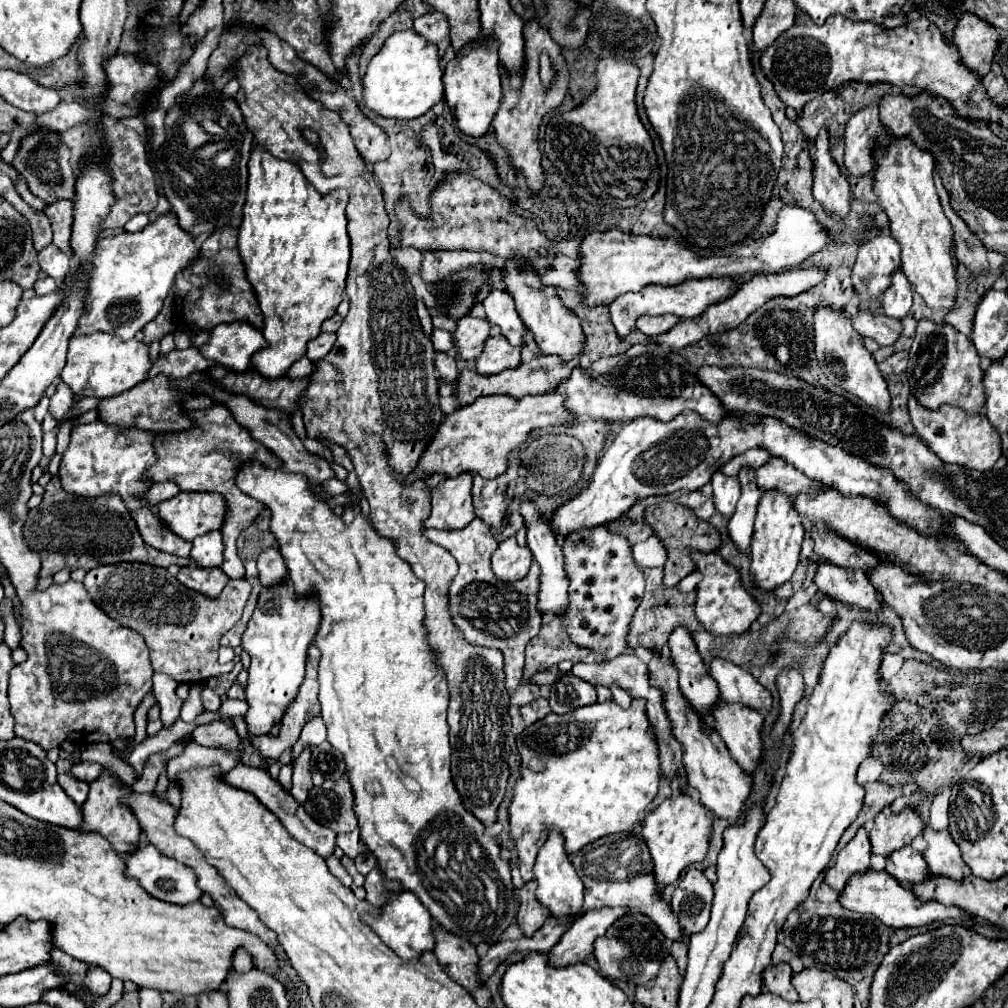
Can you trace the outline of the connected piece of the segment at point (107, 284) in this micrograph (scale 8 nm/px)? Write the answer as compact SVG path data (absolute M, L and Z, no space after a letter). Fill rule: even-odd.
M172 213L158 217L138 233L120 233L100 239L90 259L92 273L78 333L90 335L96 331L112 333L122 339L132 339L148 321L152 321L168 295L178 271L188 267L198 257L194 237L180 231Z

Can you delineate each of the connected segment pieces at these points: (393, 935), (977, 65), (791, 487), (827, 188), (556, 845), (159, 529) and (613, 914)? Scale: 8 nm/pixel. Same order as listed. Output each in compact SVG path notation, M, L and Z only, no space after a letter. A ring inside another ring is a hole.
M398 893L398 895L390 895L388 903L380 909L380 917L370 917L364 915L364 921L380 935L380 939L392 947L400 957L404 959L416 959L420 957L420 953L432 951L434 949L434 933L432 933L432 917L430 913L424 909L424 905L420 905L420 899L412 893Z
M964 13L954 29L952 43L958 47L964 65L974 69L978 75L986 75L992 67L1000 35L984 19Z
M772 459L770 463L756 469L756 481L760 489L778 489L786 495L792 493L808 493L810 497L816 497L820 489L826 489L826 485L820 485L820 481L812 481L810 477L804 477L804 473L796 471L794 465L788 465L786 461Z
M820 129L814 141L812 153L812 195L818 203L822 203L828 211L838 217L844 217L850 209L850 185L848 179L842 175L838 163L830 155L830 141L828 131Z
M548 833L548 841L542 845L534 863L534 877L538 883L536 889L538 901L544 903L556 919L568 921L572 915L576 915L582 909L584 885L582 879L576 875L572 861L564 853L564 837L560 837L560 833Z
M138 507L136 511L132 511L132 517L134 517L136 527L138 527L140 535L144 537L144 541L152 543L154 549L160 549L160 551L172 553L172 555L180 555L180 557L190 555L192 543L184 541L182 537L176 537L176 533L172 533L168 529L168 525L164 525L164 521L160 523L154 509Z
M602 907L586 911L568 927L560 941L548 951L550 965L568 967L572 963L584 961L594 951L594 939L604 935L604 931L624 913L624 907Z

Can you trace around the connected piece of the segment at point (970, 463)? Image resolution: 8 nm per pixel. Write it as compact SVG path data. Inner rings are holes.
M914 395L908 397L908 413L910 421L914 425L916 435L932 449L944 463L956 463L968 469L978 469L978 471L988 471L994 467L998 461L1000 453L1000 437L996 429L988 423L986 417L982 415L970 415L964 413L964 409L956 409L950 405L942 405L940 409L924 409Z

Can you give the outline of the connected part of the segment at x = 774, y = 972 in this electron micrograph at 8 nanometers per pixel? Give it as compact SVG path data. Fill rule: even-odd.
M786 963L770 965L770 967L764 971L764 987L766 987L768 993L780 995L780 997L786 999L786 1001L798 1001L798 993L796 993L796 989L792 987L790 977L792 977L790 965L786 965Z

